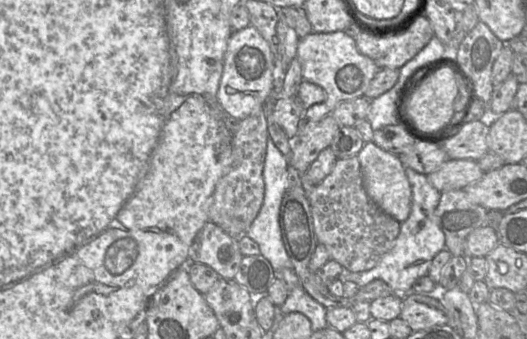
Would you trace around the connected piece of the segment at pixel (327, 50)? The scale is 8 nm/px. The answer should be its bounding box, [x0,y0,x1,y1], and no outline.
[297,31,379,124]

